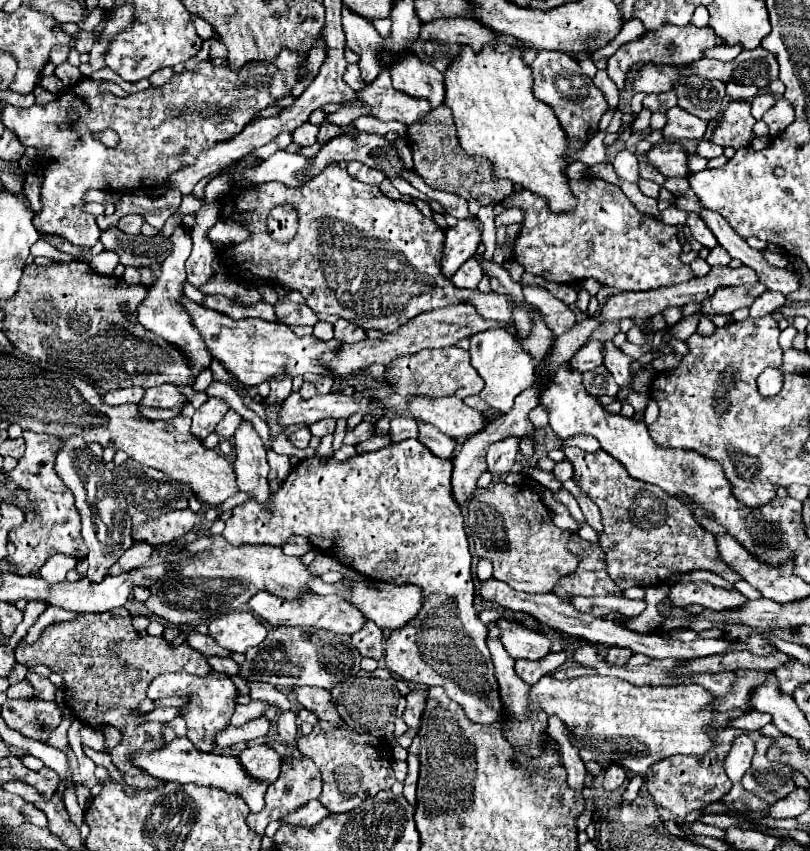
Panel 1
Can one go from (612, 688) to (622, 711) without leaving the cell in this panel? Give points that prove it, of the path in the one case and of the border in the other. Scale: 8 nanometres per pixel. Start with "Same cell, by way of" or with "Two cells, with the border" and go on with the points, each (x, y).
Same cell, by way of (614, 700)

